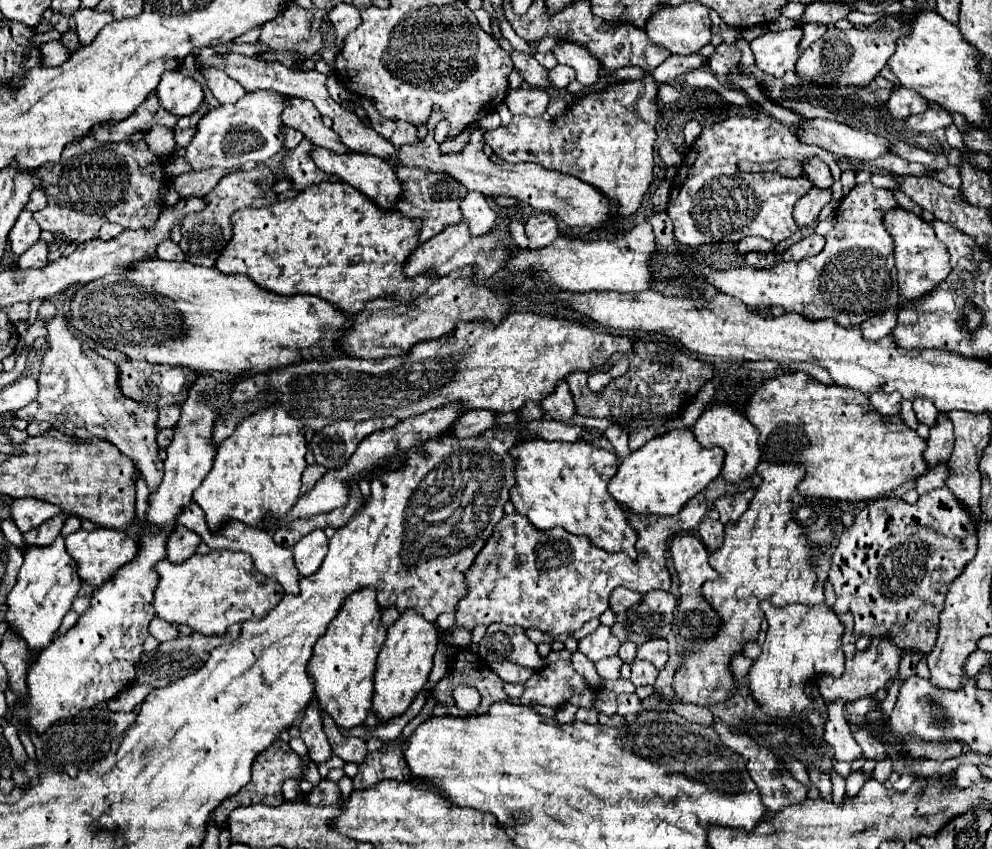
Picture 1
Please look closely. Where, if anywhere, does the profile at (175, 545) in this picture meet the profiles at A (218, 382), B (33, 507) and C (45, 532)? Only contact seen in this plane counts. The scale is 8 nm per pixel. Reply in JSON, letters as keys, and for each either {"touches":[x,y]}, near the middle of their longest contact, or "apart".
{"A":{"touches":[168,540]},"B":"apart","C":"apart"}

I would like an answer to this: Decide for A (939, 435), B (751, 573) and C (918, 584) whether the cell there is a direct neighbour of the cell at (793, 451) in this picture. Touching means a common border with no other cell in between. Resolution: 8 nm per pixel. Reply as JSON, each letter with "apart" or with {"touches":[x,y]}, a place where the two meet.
{"A":{"touches":[923,455]},"B":{"touches":[799,481]},"C":{"touches":[874,499]}}

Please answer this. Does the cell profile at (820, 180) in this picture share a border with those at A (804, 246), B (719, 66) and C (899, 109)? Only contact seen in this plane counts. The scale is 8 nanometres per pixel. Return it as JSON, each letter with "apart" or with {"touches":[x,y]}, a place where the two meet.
{"A":"apart","B":"apart","C":"apart"}

